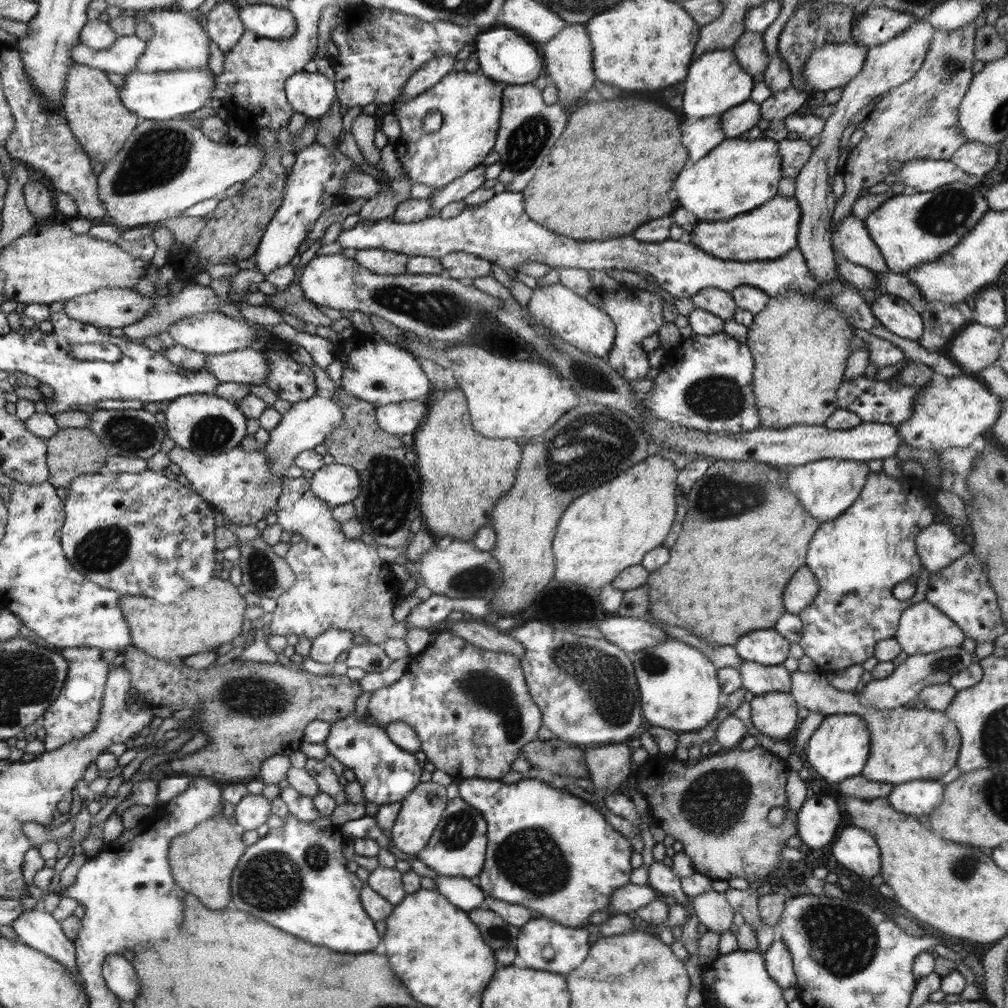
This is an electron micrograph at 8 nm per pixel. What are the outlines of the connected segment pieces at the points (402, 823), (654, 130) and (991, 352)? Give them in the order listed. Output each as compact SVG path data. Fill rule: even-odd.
M429 781L417 786L408 797L402 800L402 804L397 814L395 823L391 826L390 832L392 841L398 850L410 855L417 855L429 845L430 838L434 835L434 830L440 824L444 808L449 804L446 798L446 788L444 785Z
M618 98L618 100L606 100L606 102L590 102L590 104L582 106L582 108L578 108L576 112L573 110L570 112L569 122L570 130L566 128L548 156L547 160L550 160L550 162L546 162L546 164L543 162L541 166L542 174L537 172L527 188L521 192L524 195L525 210L530 219L533 219L536 223L541 223L541 226L549 228L550 231L572 239L582 238L582 241L598 241L624 237L626 234L632 235L632 232L640 224L646 224L646 222L650 222L654 218L660 218L660 216L668 216L672 212L674 202L668 198L668 194L672 190L674 178L680 174L682 166L688 160L688 152L686 152L686 148L680 142L680 130L678 130L680 118L674 112L670 112L670 110L666 110L662 106L656 106L652 102Z
M971 322L952 338L948 358L967 374L976 375L997 363L1004 341L1000 329Z

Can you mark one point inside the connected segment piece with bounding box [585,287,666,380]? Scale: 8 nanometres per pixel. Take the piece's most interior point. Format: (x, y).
(637, 314)

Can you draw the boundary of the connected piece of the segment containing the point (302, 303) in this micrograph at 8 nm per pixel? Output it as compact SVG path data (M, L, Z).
M295 279L284 292L279 291L274 296L267 296L263 306L273 310L283 310L299 320L314 326L331 326L332 320L322 313L320 309L304 297L300 288L299 280Z

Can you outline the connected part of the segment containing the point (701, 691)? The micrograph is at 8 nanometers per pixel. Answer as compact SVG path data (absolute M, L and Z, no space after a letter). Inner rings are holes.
M668 637L656 646L637 650L628 654L633 662L635 677L641 692L640 708L646 725L658 726L672 730L678 734L702 730L714 722L720 708L723 692L717 677L717 666L707 657L707 654L694 648L690 643Z

